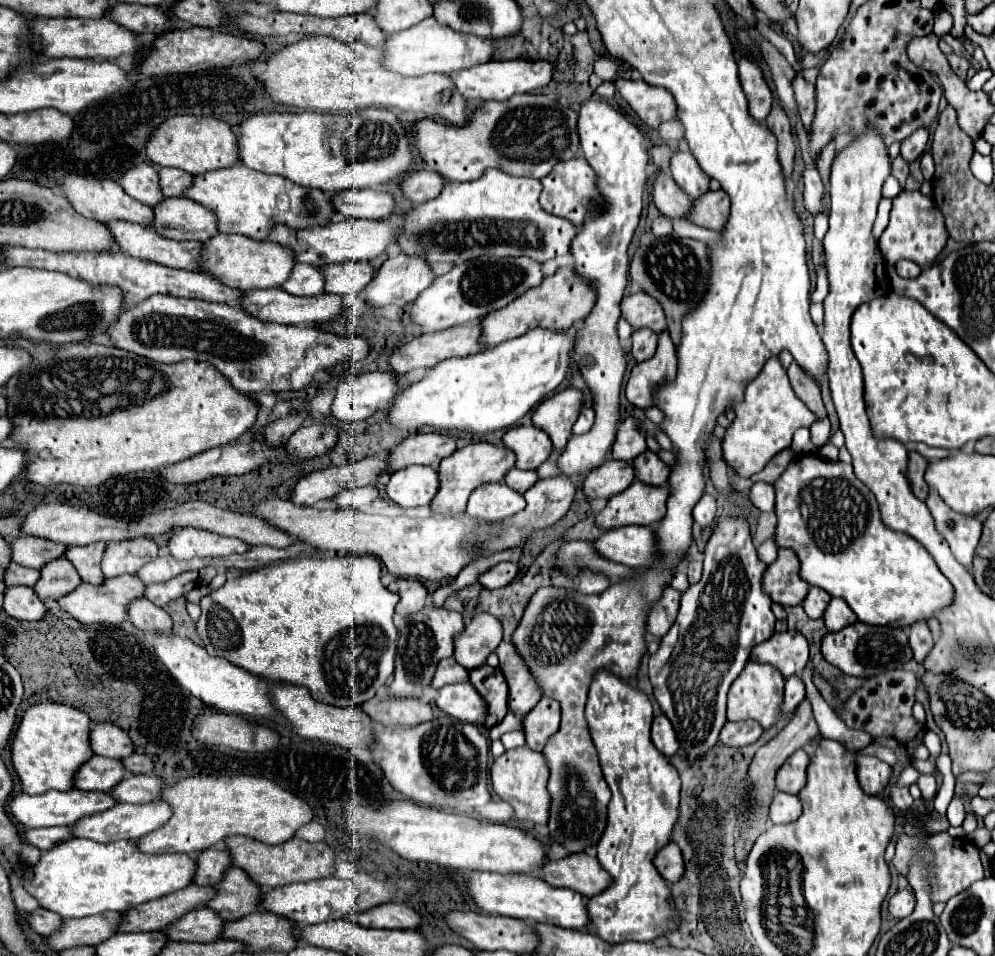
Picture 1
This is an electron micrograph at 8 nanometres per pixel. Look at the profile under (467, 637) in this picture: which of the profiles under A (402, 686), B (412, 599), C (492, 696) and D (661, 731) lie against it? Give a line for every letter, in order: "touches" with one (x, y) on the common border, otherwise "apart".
A: touches (453, 639)
B: apart
C: touches (477, 666)
D: apart

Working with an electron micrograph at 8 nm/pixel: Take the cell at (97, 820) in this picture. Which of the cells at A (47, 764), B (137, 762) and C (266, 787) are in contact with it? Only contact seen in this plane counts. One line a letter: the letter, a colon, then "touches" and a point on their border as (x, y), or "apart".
A: apart
B: apart
C: touches (164, 823)

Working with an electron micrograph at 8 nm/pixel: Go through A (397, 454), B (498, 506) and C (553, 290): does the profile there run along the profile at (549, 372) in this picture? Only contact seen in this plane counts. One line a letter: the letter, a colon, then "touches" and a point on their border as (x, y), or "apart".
A: touches (442, 431)
B: apart
C: touches (526, 332)

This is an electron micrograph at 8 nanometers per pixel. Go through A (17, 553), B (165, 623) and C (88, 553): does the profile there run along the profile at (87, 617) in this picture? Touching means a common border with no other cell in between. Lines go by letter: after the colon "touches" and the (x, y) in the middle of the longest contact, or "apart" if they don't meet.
A: apart
B: touches (129, 602)
C: touches (93, 583)

